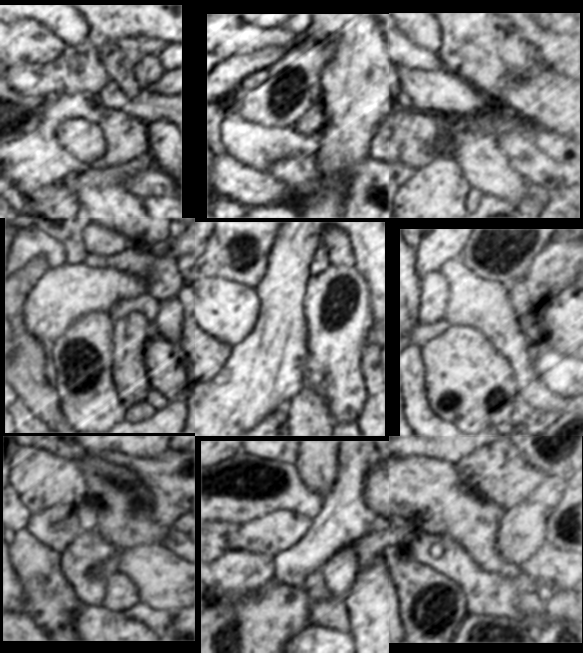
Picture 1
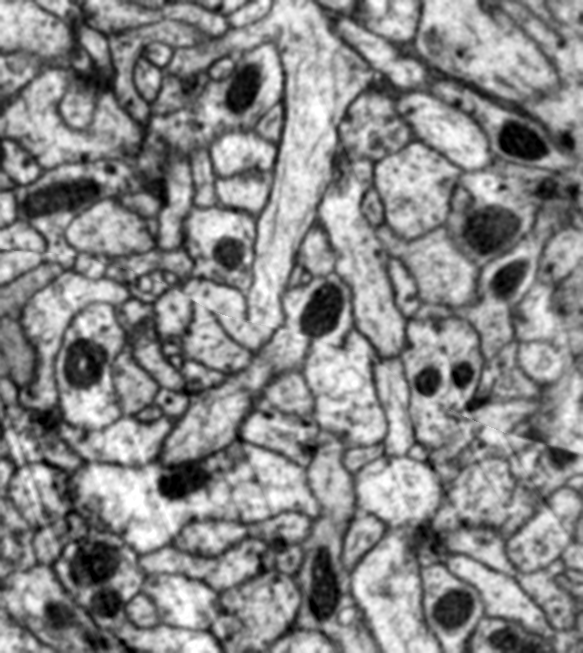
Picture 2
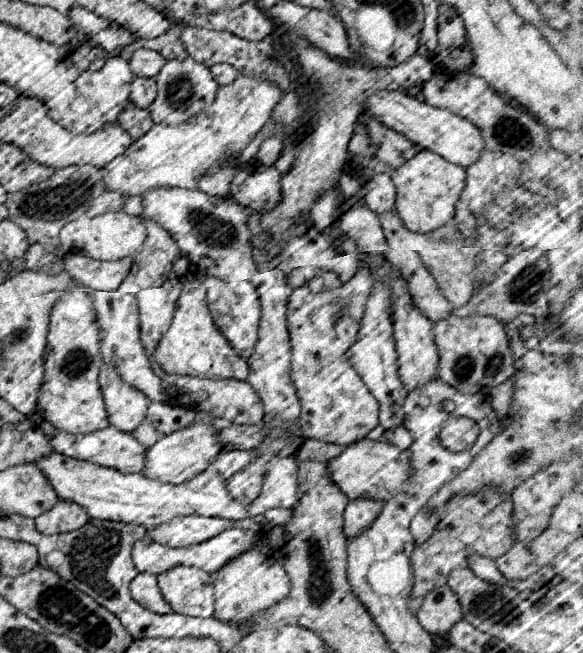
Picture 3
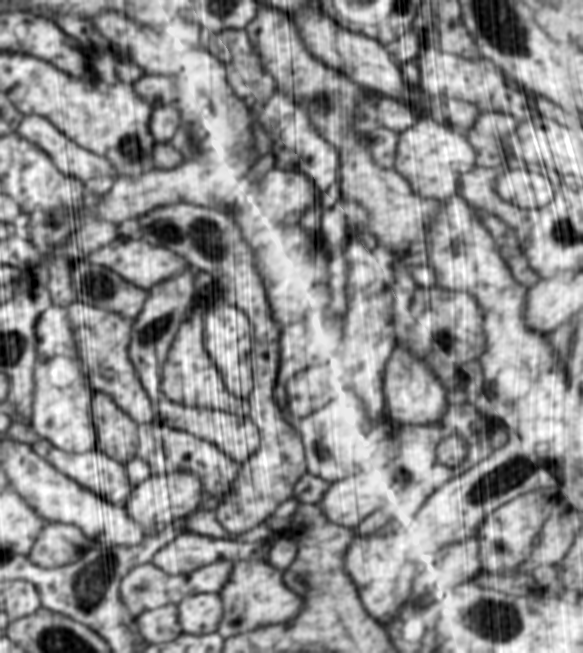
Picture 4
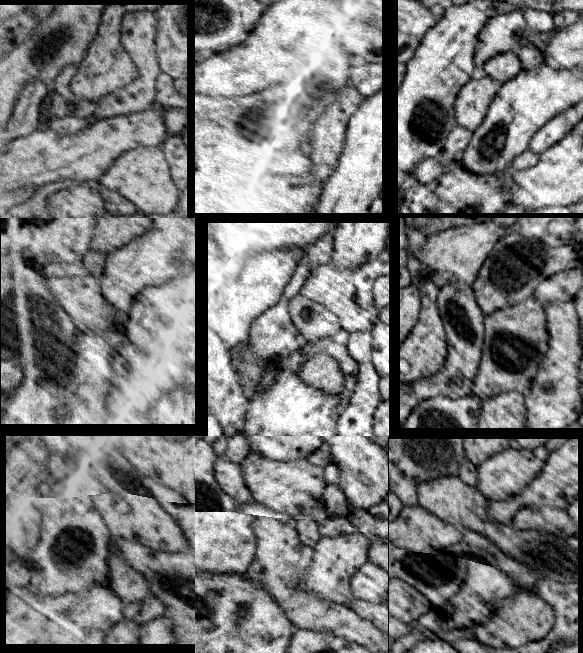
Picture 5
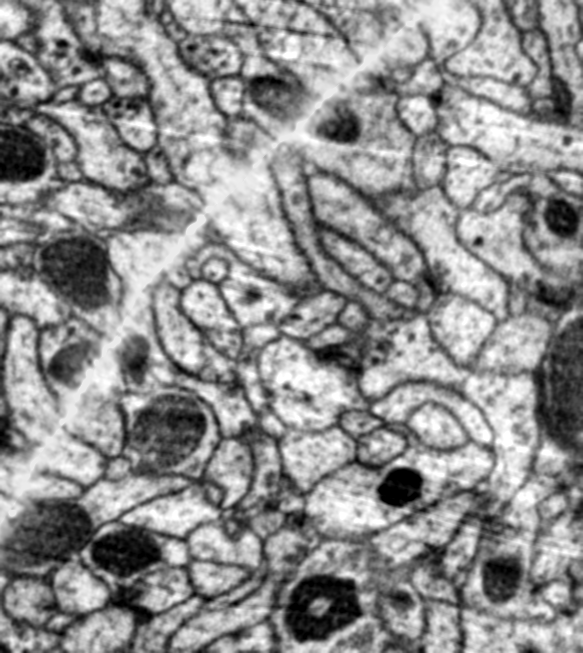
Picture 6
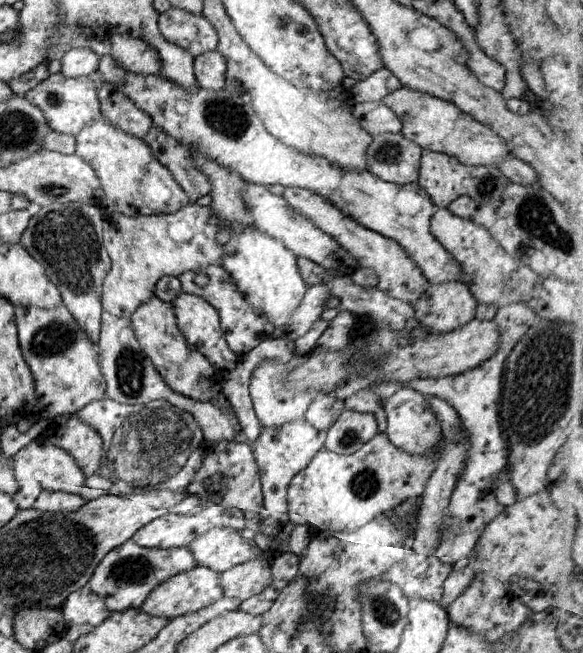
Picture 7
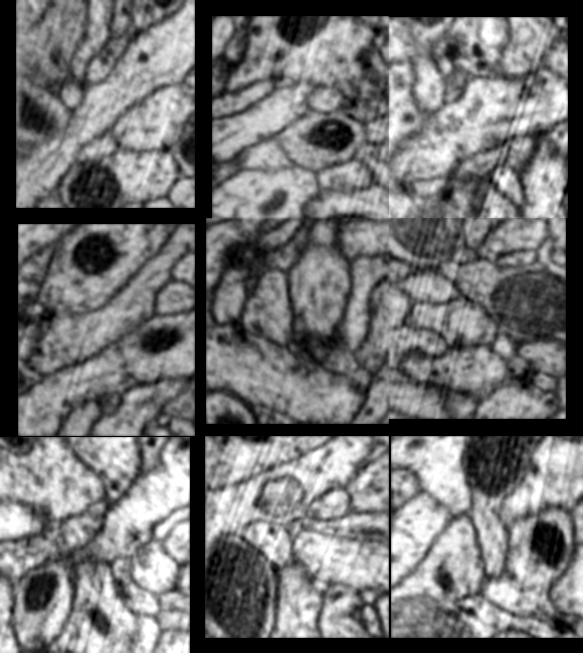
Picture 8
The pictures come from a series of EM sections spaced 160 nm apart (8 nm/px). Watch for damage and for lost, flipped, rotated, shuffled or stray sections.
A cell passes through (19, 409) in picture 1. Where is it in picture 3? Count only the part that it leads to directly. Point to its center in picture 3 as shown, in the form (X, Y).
(19, 443)

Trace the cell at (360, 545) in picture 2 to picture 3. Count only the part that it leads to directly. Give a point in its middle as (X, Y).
(360, 514)

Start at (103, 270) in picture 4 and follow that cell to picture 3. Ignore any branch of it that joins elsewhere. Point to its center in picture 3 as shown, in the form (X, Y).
(108, 277)

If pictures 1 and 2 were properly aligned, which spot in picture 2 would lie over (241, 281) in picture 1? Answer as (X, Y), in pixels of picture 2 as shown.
(234, 285)

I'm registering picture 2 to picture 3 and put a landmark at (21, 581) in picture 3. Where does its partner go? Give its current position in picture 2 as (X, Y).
(18, 593)

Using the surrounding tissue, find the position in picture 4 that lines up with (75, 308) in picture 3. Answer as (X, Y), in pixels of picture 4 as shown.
(74, 322)

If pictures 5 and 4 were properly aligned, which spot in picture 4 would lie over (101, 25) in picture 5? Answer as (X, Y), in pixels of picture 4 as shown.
(460, 1)

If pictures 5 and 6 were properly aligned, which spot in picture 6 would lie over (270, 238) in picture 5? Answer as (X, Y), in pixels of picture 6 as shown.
(365, 233)

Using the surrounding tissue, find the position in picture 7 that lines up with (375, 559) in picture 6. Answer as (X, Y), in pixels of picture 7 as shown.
(370, 574)

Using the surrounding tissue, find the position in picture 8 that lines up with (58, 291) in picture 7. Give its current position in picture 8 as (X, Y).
(517, 485)

